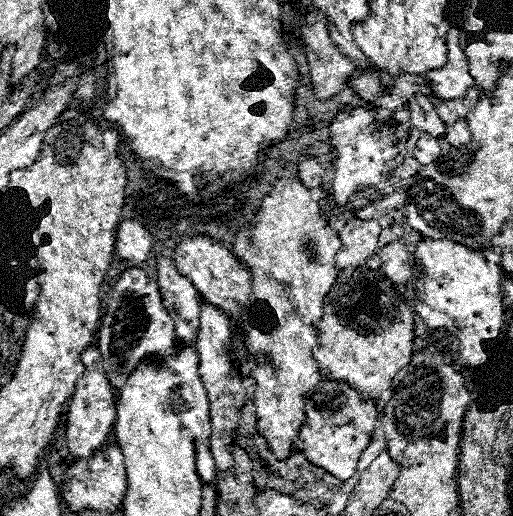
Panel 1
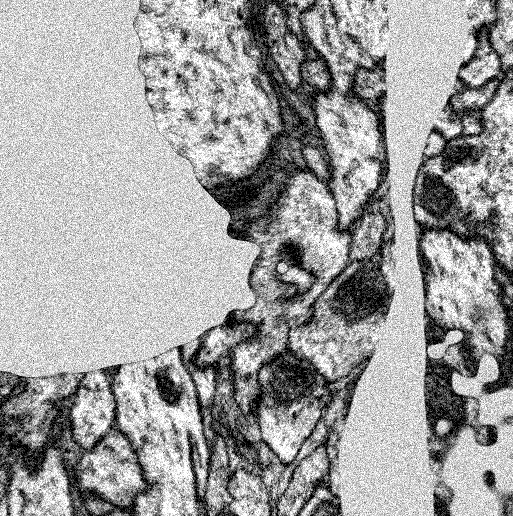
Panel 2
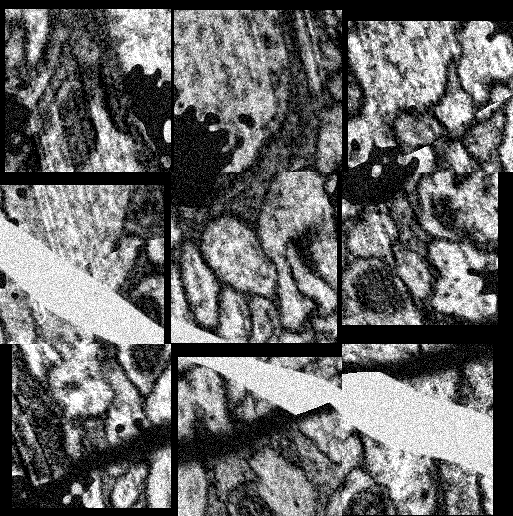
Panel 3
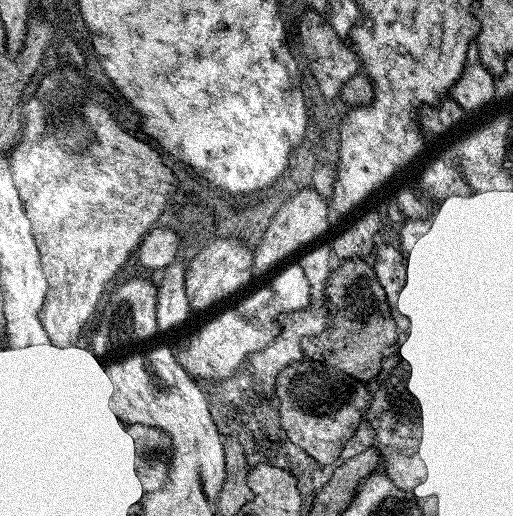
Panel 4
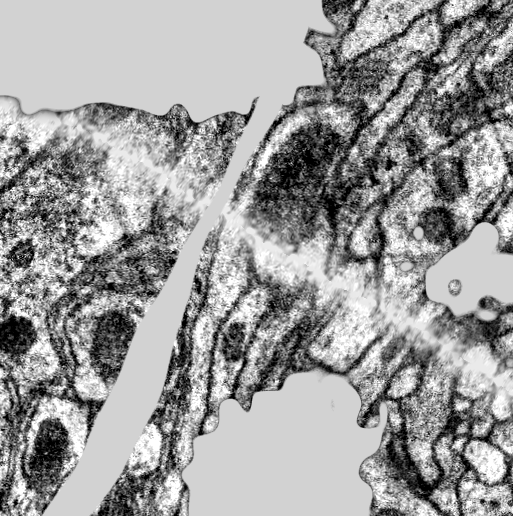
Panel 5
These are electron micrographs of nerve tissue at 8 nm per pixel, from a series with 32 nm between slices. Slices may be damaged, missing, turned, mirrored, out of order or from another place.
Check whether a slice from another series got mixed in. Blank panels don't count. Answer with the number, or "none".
5

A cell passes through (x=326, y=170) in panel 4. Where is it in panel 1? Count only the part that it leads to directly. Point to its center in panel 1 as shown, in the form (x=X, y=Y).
(x=310, y=172)

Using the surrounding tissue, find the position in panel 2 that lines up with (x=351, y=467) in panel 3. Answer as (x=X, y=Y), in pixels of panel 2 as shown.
(x=315, y=478)

